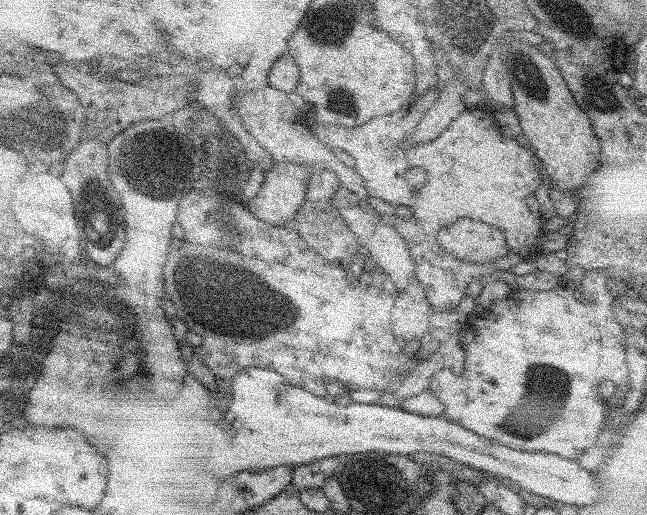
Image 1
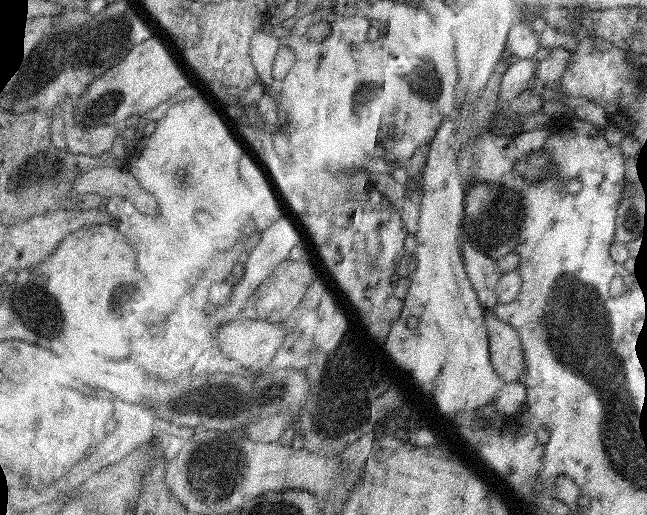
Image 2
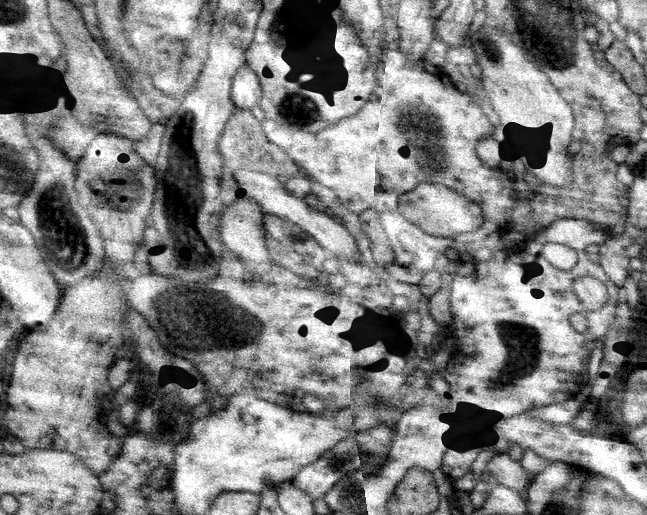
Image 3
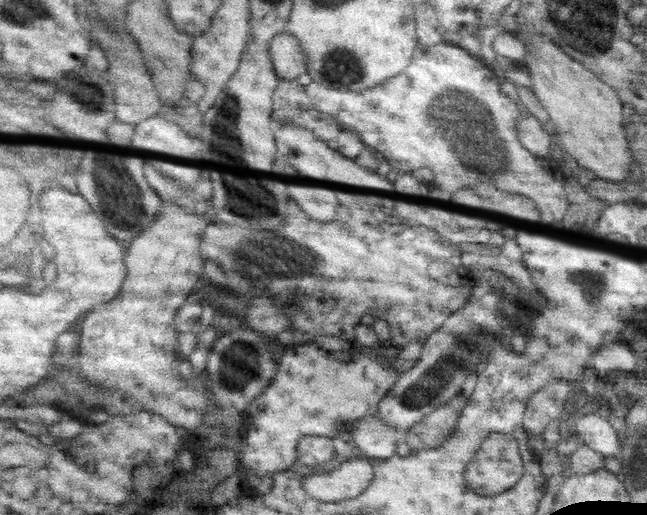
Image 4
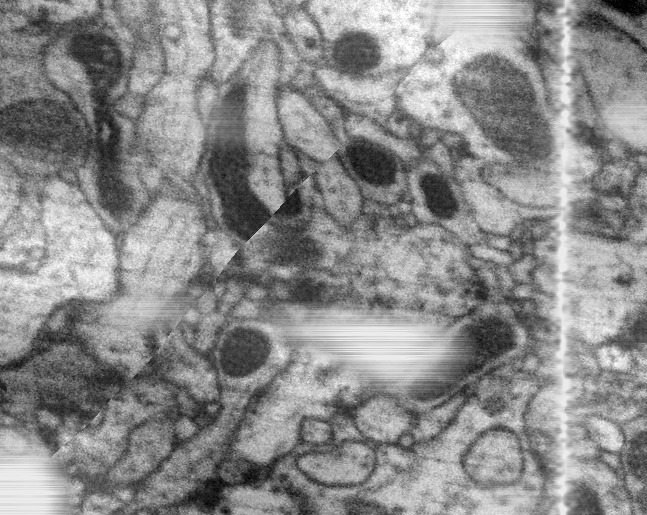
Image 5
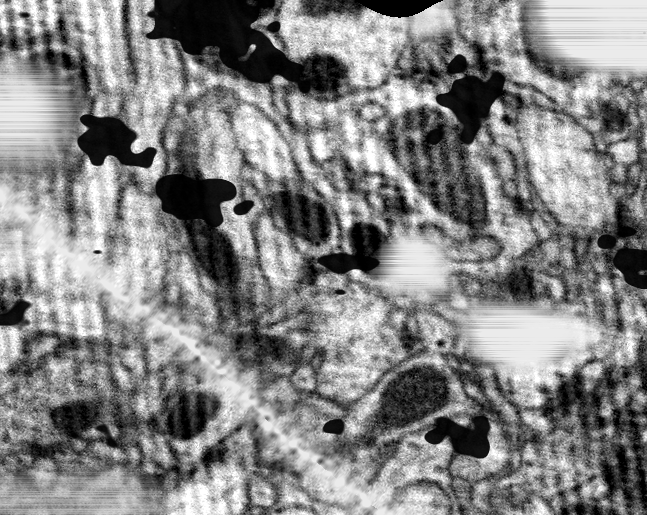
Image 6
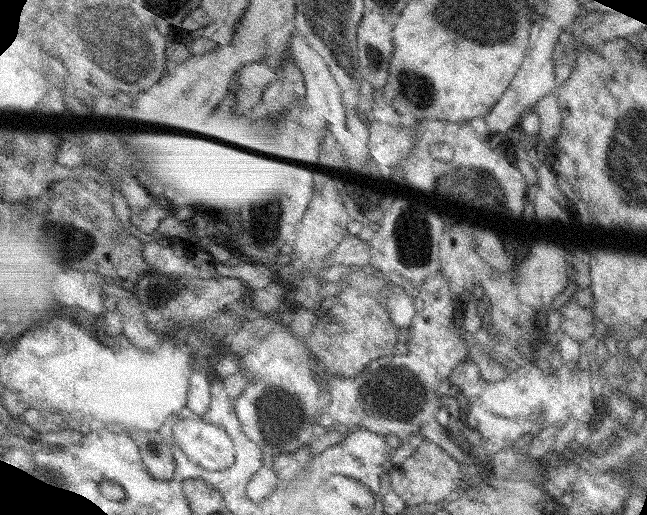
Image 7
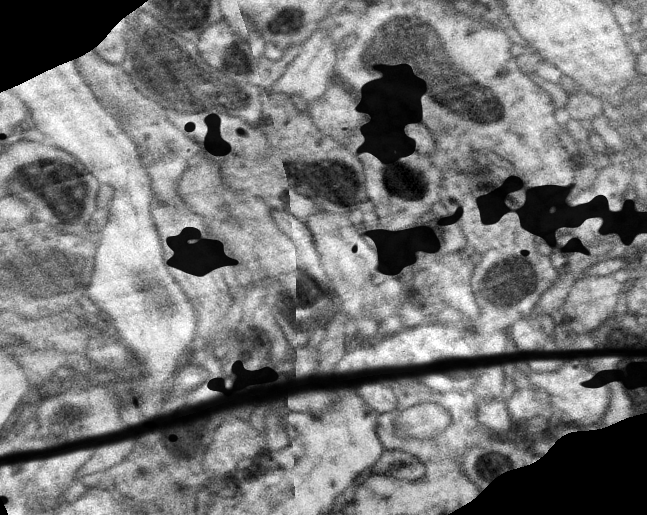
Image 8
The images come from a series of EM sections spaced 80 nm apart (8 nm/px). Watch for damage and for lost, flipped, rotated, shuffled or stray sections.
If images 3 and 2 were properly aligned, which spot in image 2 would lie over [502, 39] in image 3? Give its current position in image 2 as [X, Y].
[100, 90]

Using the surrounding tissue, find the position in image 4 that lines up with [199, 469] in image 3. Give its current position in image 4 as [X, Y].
[277, 413]

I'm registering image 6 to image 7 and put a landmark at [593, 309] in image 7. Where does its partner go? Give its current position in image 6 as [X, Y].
[569, 246]

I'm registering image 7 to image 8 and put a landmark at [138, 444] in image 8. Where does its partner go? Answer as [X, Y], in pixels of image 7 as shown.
[29, 207]

